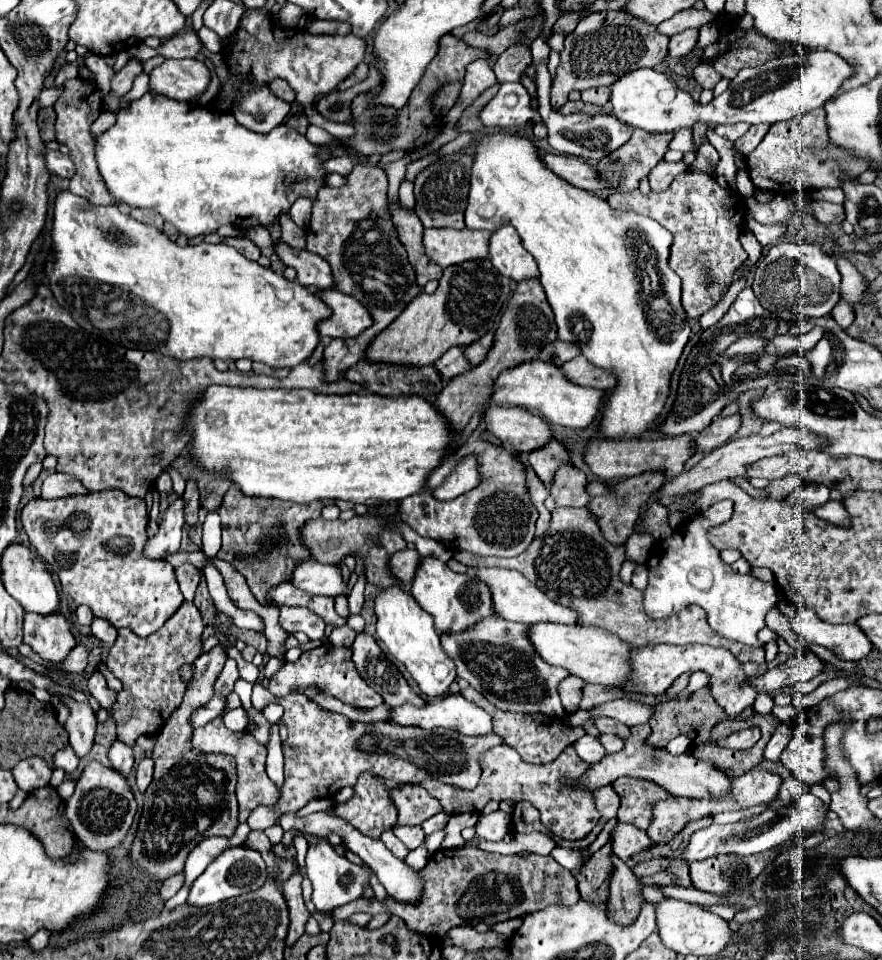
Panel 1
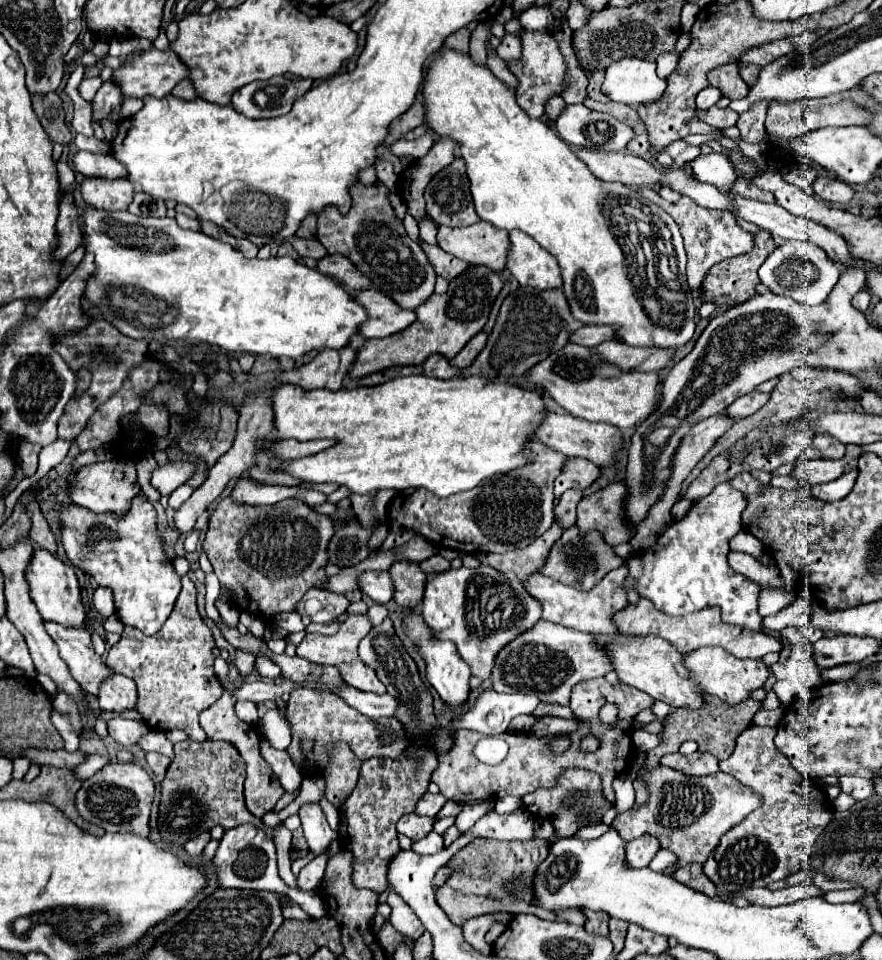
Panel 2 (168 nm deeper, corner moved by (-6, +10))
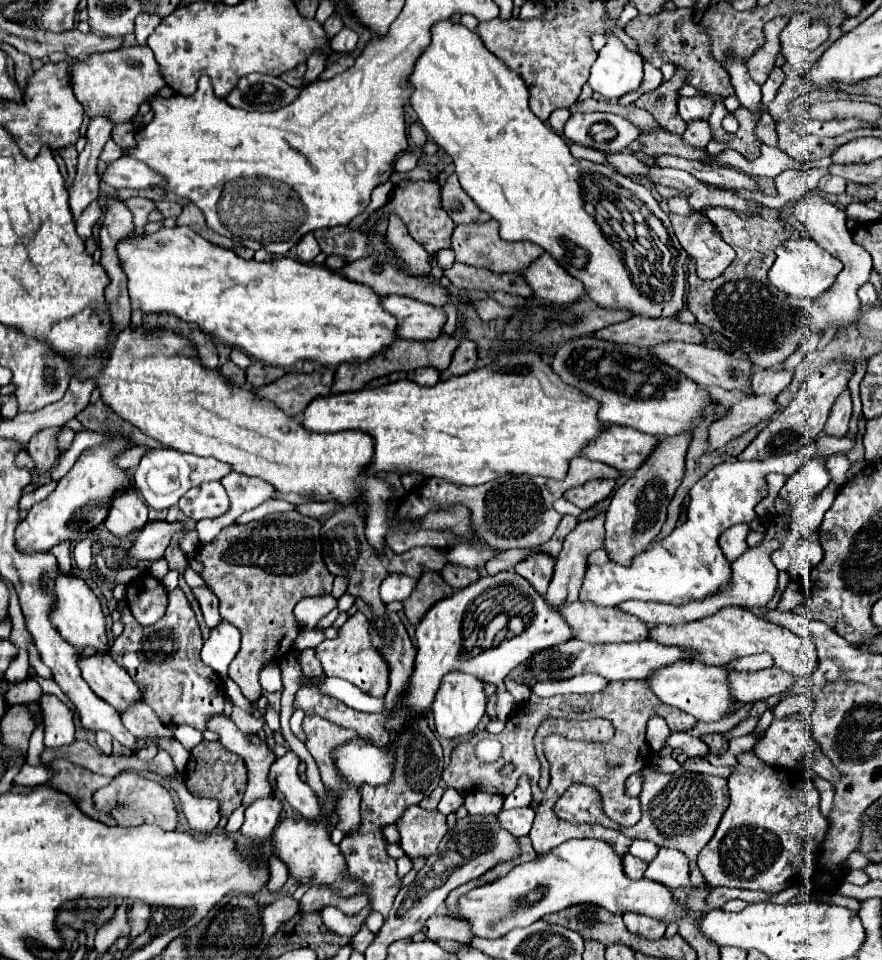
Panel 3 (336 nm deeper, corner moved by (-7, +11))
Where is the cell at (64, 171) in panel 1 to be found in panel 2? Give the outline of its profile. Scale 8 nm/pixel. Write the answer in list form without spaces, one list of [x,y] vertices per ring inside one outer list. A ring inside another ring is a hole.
[[[79,150],[73,156],[73,168],[83,176],[101,176],[101,178],[127,178],[123,164],[115,162],[111,154],[93,154]]]

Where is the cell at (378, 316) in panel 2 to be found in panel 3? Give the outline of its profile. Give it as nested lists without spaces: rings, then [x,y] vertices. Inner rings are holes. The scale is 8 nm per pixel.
[[[390,295],[382,299],[386,311],[390,311],[398,319],[398,335],[414,341],[434,341],[440,337],[446,325],[446,313],[440,307],[432,307],[428,303]]]

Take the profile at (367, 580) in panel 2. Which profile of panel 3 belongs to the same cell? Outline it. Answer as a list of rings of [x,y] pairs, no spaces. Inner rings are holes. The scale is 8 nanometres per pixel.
[[[388,575],[382,581],[382,587],[380,587],[382,601],[384,603],[392,603],[392,601],[404,601],[404,599],[408,599],[410,593],[414,591],[416,583],[418,583],[416,579],[406,577],[406,575]]]

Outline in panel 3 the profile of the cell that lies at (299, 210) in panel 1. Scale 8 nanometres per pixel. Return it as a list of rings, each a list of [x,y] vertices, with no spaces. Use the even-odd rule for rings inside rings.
[[[308,233],[300,239],[300,243],[296,245],[296,255],[300,261],[312,261],[316,255],[320,255],[320,247],[312,233]]]

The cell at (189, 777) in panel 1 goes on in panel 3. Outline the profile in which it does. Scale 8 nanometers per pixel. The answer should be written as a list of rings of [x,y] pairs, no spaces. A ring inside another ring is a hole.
[[[202,741],[190,753],[190,761],[186,765],[188,789],[198,797],[214,797],[220,801],[222,817],[230,817],[230,813],[240,807],[242,791],[246,789],[246,765],[240,755],[228,751],[218,741]]]

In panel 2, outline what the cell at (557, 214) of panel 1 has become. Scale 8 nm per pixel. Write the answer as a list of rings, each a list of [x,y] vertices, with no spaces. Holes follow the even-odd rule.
[[[445,50],[429,68],[427,72],[427,78],[423,82],[423,96],[425,96],[425,108],[427,108],[427,114],[425,114],[425,120],[429,122],[429,128],[439,134],[439,136],[449,136],[453,140],[459,142],[461,146],[461,158],[465,158],[467,162],[467,176],[469,176],[469,182],[471,182],[471,196],[473,196],[473,204],[475,204],[475,210],[479,214],[481,220],[485,222],[491,222],[493,226],[497,228],[505,228],[505,230],[521,230],[525,234],[529,234],[537,244],[541,244],[543,248],[549,250],[549,254],[553,254],[559,262],[559,268],[561,268],[561,278],[563,278],[563,292],[565,292],[565,298],[569,302],[569,308],[571,308],[571,314],[573,318],[577,318],[579,322],[583,324],[589,324],[589,326],[601,326],[601,324],[607,324],[607,326],[615,326],[617,332],[615,332],[615,340],[621,340],[629,346],[639,346],[639,348],[681,348],[683,344],[687,344],[695,332],[695,304],[693,304],[693,296],[691,296],[691,290],[687,286],[686,278],[686,264],[687,256],[684,249],[683,238],[679,231],[678,224],[675,224],[675,220],[671,216],[661,212],[657,206],[655,206],[655,214],[659,218],[665,220],[665,224],[671,230],[673,237],[669,240],[665,240],[665,246],[669,242],[669,250],[651,250],[647,248],[649,244],[645,242],[645,248],[639,248],[639,242],[631,240],[629,238],[629,226],[627,226],[627,216],[623,212],[623,204],[627,204],[627,200],[631,198],[639,198],[637,192],[633,192],[631,188],[627,188],[625,184],[619,184],[619,182],[603,182],[599,178],[595,178],[589,168],[575,156],[575,152],[545,124],[545,122],[539,122],[539,120],[533,120],[529,118],[521,108],[519,104],[515,102],[515,94],[513,90],[509,90],[499,78],[493,76],[493,72],[485,66],[485,64],[475,64],[469,54],[461,54],[461,52],[455,52],[455,50]]]

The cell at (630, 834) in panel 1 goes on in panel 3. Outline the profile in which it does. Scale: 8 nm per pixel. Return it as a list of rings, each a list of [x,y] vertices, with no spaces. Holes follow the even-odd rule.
[[[630,853],[622,859],[622,865],[624,865],[624,873],[626,873],[630,879],[640,879],[640,877],[644,877],[644,871],[646,871],[646,867],[648,867],[642,859],[638,859],[638,857],[630,855]]]

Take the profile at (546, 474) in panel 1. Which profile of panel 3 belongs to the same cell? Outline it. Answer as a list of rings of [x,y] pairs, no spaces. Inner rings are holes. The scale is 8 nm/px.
[[[614,479],[590,481],[588,485],[582,485],[582,487],[574,487],[574,489],[570,489],[564,497],[566,497],[568,501],[572,501],[574,505],[578,505],[580,509],[588,511],[588,509],[592,509],[596,503],[608,499],[610,493],[614,491],[614,485],[616,485]]]

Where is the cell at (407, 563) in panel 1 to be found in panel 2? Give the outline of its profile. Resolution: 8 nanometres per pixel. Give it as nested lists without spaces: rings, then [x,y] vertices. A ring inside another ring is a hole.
[[[433,554],[431,558],[423,560],[419,566],[421,566],[421,570],[423,570],[425,574],[437,574],[437,572],[447,570],[447,568],[449,568],[449,562],[447,562],[441,554]]]

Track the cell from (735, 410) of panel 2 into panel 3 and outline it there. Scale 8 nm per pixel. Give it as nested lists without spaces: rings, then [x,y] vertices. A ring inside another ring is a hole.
[[[758,369],[752,377],[752,391],[756,395],[778,395],[784,387],[788,387],[792,381],[792,373],[780,369],[780,371],[772,371],[772,369]]]

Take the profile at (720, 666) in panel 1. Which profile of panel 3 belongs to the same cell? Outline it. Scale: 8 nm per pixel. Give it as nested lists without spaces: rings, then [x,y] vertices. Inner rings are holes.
[[[770,667],[756,673],[728,673],[732,695],[740,703],[756,703],[762,699],[770,699],[774,695],[788,693],[792,685],[798,681],[792,673],[784,673],[778,667]]]

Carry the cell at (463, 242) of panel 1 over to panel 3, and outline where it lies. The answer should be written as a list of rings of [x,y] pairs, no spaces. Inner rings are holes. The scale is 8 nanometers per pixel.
[[[488,221],[488,223],[470,223],[470,225],[456,225],[452,233],[452,249],[456,253],[456,259],[460,263],[472,265],[472,267],[484,267],[494,273],[514,273],[514,271],[524,271],[528,265],[532,265],[544,251],[536,243],[528,241],[502,241],[498,235],[498,221]]]

